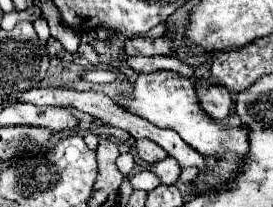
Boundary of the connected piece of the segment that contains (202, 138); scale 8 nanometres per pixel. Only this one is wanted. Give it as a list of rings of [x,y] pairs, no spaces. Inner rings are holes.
[[[152,72],[152,74],[138,74],[134,90],[130,96],[124,96],[120,106],[126,110],[146,118],[158,128],[170,128],[180,134],[180,138],[198,150],[202,156],[208,158],[224,158],[226,152],[236,152],[236,156],[242,160],[248,154],[248,136],[242,126],[238,128],[222,128],[218,122],[208,118],[202,108],[198,106],[194,84],[192,80],[178,76],[176,72]]]

